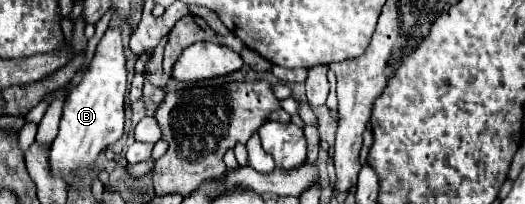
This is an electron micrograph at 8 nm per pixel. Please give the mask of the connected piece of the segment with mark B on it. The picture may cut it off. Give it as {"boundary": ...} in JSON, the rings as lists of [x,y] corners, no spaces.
{"boundary":[[[108,29],[100,39],[94,59],[88,71],[82,75],[80,83],[72,87],[66,95],[64,113],[60,119],[60,131],[50,149],[50,165],[62,179],[68,173],[84,173],[98,153],[118,141],[124,133],[124,95],[126,95],[126,57],[122,45],[122,33],[118,29]]]}

